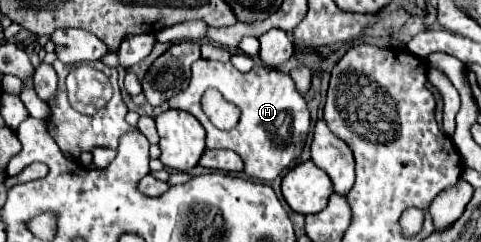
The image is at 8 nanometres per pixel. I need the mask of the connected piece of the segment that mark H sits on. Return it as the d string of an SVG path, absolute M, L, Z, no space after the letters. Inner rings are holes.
M200 59L192 65L190 85L182 93L174 95L168 103L174 109L184 109L192 113L204 125L208 149L236 151L244 161L246 175L260 181L276 179L284 169L292 167L294 161L298 161L310 129L310 111L306 107L304 97L296 91L292 77L288 73L264 65L256 65L252 71L240 73L232 63ZM208 87L218 89L224 95L224 99L240 107L242 117L236 129L220 131L204 115L200 99Z

